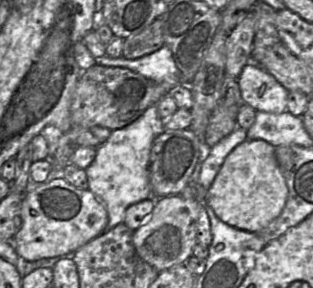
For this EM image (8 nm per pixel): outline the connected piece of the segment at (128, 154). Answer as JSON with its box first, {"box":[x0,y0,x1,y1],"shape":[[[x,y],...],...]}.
{"box":[85,104,165,231],"shape":[[[157,104],[151,105],[130,124],[112,130],[108,139],[96,148],[96,156],[92,163],[85,168],[88,189],[103,202],[108,213],[108,223],[104,231],[124,222],[125,211],[130,205],[153,197],[148,172],[149,158],[153,140],[165,131],[164,121],[159,116]]]}

